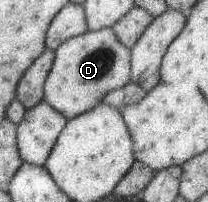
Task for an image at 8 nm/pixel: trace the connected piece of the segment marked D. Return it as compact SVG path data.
M109 27L87 30L84 34L69 38L54 51L51 67L44 79L43 101L65 119L89 111L102 102L107 92L128 84L129 58L130 51L118 42Z

